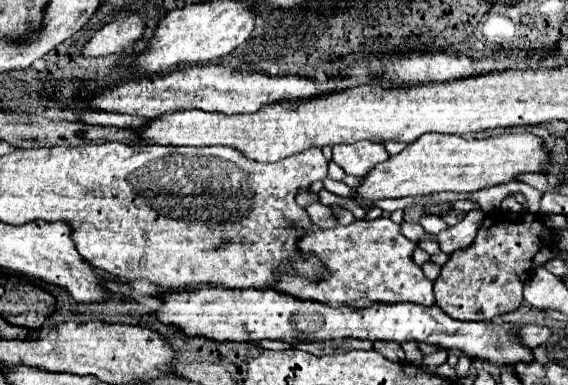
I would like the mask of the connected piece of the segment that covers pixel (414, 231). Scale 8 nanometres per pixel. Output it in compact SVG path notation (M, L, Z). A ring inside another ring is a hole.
M401 223L401 235L405 235L411 241L419 241L419 239L431 239L433 235L429 235L421 225L413 225L413 223Z

